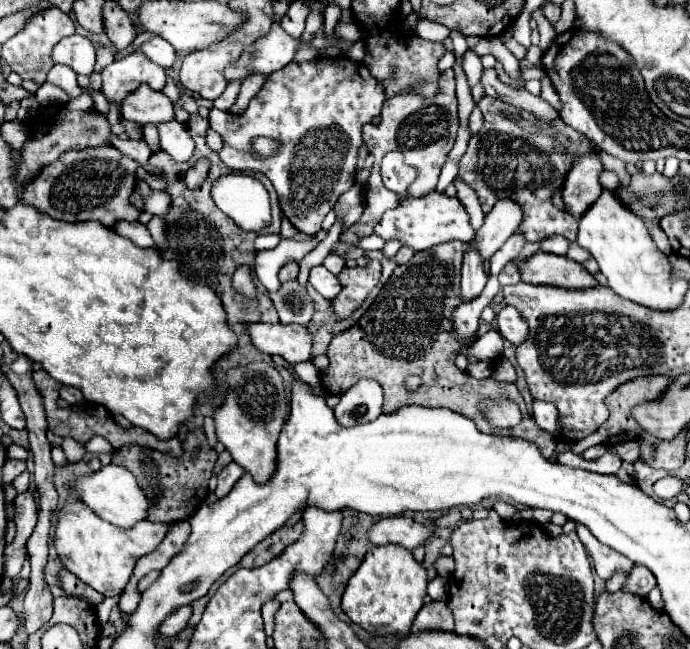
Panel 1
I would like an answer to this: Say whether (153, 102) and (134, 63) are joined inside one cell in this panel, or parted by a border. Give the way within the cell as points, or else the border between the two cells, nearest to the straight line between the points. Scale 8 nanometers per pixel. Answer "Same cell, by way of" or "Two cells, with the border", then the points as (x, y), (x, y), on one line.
Two cells, with the border (123, 103), (126, 97), (137, 92), (142, 85), (147, 85), (147, 88), (152, 88), (155, 92), (162, 91)

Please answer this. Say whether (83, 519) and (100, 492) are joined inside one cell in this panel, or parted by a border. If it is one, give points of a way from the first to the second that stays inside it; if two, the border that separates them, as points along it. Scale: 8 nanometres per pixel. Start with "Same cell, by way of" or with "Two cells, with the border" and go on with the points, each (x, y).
Two cells, with the border (77, 500), (87, 505), (91, 512), (99, 515), (104, 521), (108, 521), (108, 523), (116, 525), (120, 529), (131, 529), (140, 521), (147, 520)

